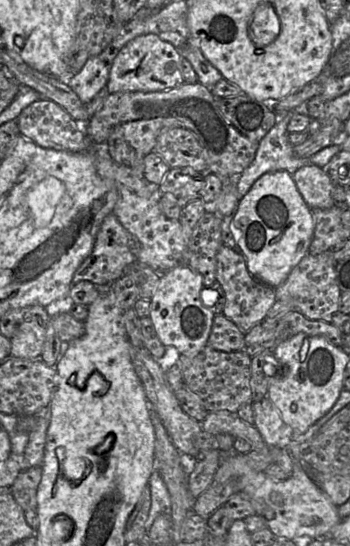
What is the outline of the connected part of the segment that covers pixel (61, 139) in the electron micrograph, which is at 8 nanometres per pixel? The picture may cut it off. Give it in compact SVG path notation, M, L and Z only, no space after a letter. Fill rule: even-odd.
M40 99L22 110L16 119L20 135L37 146L58 151L81 153L91 149L90 138L85 132L87 123L78 123L61 106L51 100Z

